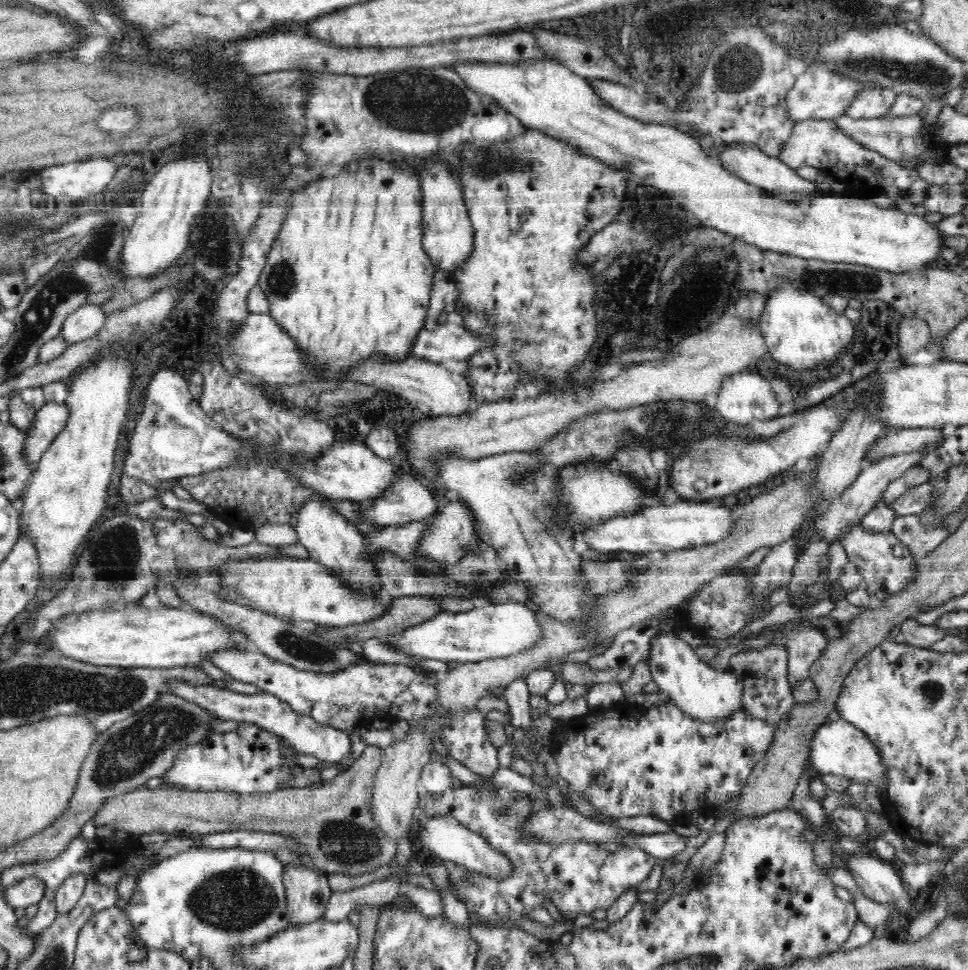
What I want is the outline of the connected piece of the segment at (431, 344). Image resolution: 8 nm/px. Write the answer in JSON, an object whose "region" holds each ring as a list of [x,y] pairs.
{"region":[[[449,320],[445,323],[434,324],[432,330],[428,330],[426,327],[422,328],[419,336],[416,336],[416,343],[412,346],[412,355],[415,358],[423,358],[440,364],[444,360],[450,359],[468,360],[470,356],[474,356],[474,353],[480,352],[480,348],[488,348],[488,346],[492,346],[490,339],[478,337],[478,333],[468,331],[459,322]]]}

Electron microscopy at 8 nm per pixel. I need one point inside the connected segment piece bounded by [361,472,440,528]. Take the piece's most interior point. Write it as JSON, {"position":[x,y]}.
{"position":[408,500]}

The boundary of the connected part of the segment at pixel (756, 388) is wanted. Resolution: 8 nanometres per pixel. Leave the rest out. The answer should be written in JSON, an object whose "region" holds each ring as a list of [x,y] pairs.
{"region":[[[738,372],[733,376],[728,376],[724,380],[723,388],[714,397],[716,410],[722,418],[734,424],[754,424],[754,422],[764,422],[764,420],[776,420],[780,416],[778,408],[780,403],[772,392],[770,380],[764,378],[756,372]]]}

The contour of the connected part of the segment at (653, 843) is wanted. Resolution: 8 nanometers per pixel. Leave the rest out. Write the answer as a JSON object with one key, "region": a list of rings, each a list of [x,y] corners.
{"region":[[[673,831],[669,833],[653,833],[647,835],[638,835],[634,837],[626,837],[621,847],[635,846],[651,854],[653,857],[661,859],[669,859],[682,850],[686,850],[688,837],[677,835]]]}

